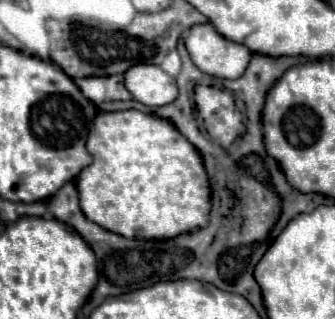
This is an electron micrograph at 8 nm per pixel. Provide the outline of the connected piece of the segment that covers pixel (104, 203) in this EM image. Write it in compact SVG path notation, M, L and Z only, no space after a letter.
M122 110L122 112L98 112L98 116L92 122L90 128L90 136L86 142L86 150L92 154L92 164L86 166L78 178L76 178L76 188L80 194L80 208L84 212L84 216L96 224L100 224L102 228L116 232L124 238L143 238L144 240L166 240L196 230L196 228L206 228L208 226L208 214L210 214L210 188L208 188L208 176L202 164L202 156L200 152L174 128L174 124L170 124L168 120L162 120L154 114L144 114L138 110Z

